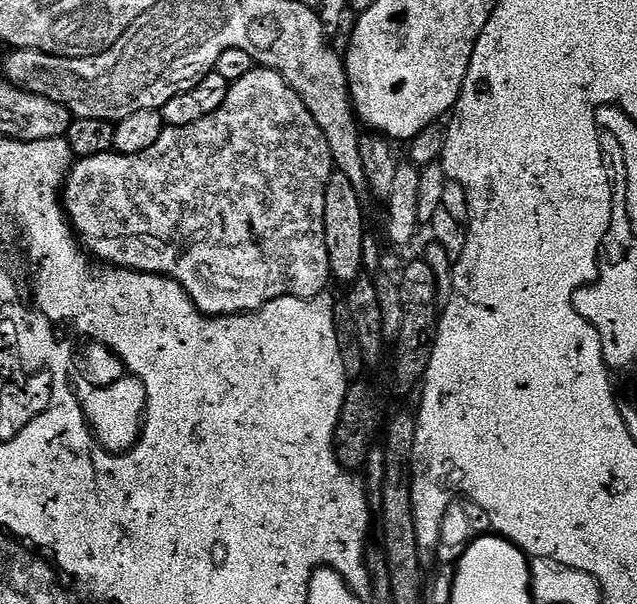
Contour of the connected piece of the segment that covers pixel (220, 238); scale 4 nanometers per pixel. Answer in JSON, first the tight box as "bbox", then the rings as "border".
{"bbox":[63,67,333,317],"border":[[[254,67],[230,84],[227,99],[214,113],[190,125],[162,128],[159,139],[155,139],[147,151],[139,151],[135,155],[110,151],[80,158],[70,168],[63,182],[63,208],[72,228],[79,231],[84,248],[94,258],[97,256],[101,260],[98,262],[118,269],[133,269],[136,273],[156,273],[158,277],[170,277],[181,284],[199,313],[210,317],[228,317],[235,313],[251,313],[255,309],[262,309],[280,297],[320,298],[317,296],[324,291],[325,284],[331,281],[325,242],[325,187],[329,184],[333,168],[333,156],[327,139],[297,92],[273,69]]]}

